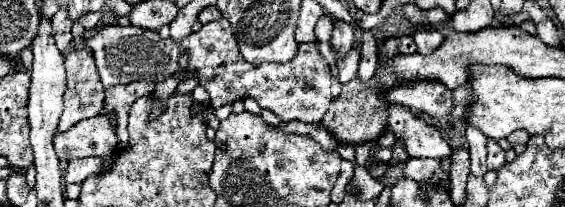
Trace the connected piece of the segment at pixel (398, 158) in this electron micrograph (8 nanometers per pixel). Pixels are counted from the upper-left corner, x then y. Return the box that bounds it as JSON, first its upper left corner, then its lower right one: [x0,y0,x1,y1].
[390,138,410,166]

